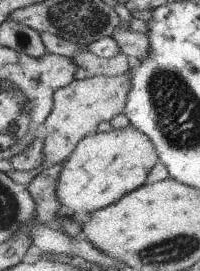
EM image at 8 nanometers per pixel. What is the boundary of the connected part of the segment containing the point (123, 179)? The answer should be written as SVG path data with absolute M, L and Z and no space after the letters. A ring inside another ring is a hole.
M130 125L121 130L114 129L111 130L111 132L98 132L93 135L88 135L86 138L82 138L79 144L77 144L77 147L73 150L73 153L69 156L69 159L65 160L65 162L62 164L62 168L58 177L57 187L55 188L57 201L60 203L60 206L64 208L64 211L70 214L80 215L82 212L85 212L85 214L97 212L103 208L106 208L107 206L110 206L111 204L117 203L127 194L129 194L129 192L132 192L133 190L136 190L137 188L140 188L142 185L144 185L148 176L148 172L152 170L152 167L157 162L158 154L154 150L153 144L149 141L149 138L147 138L145 134L142 134L136 129L133 129Z

